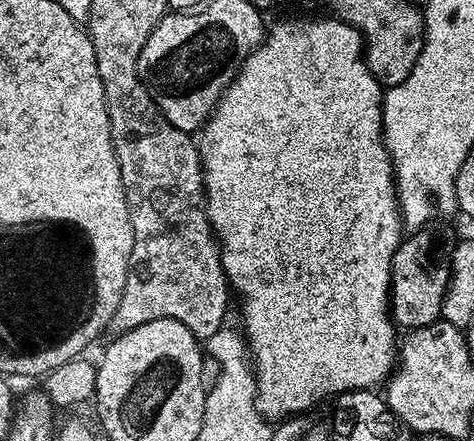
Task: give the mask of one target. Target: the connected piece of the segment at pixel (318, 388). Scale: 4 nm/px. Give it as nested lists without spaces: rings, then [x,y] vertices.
[[[328,18],[285,19],[274,27],[272,24],[265,42],[245,58],[237,76],[221,92],[217,108],[199,135],[201,171],[205,175],[205,212],[213,234],[221,244],[221,264],[229,286],[245,298],[241,303],[241,315],[245,318],[243,334],[256,372],[258,409],[269,421],[281,421],[305,413],[301,411],[307,410],[324,395],[337,397],[346,391],[380,388],[393,374],[399,359],[399,331],[389,306],[389,282],[393,255],[403,241],[403,220],[397,206],[393,162],[381,134],[383,88],[365,64],[365,40],[361,32],[342,19]]]

